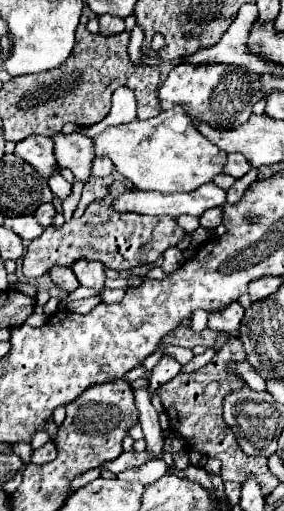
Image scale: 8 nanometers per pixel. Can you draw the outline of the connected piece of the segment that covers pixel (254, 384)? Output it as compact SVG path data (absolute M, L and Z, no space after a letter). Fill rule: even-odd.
M241 361L241 363L237 363L237 365L229 365L229 369L231 369L233 373L237 373L251 389L255 389L255 391L265 391L265 379L259 377L259 373L255 373L255 371L251 369L251 365L247 365L247 361Z

